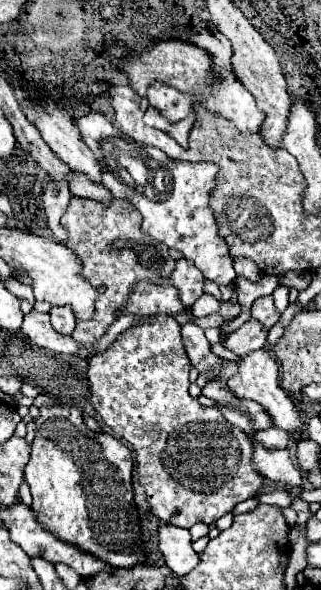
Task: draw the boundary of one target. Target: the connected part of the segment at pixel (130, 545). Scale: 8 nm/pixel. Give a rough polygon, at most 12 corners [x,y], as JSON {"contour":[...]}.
{"contour":[[73,405],[39,411],[37,521],[143,565],[133,453]]}

